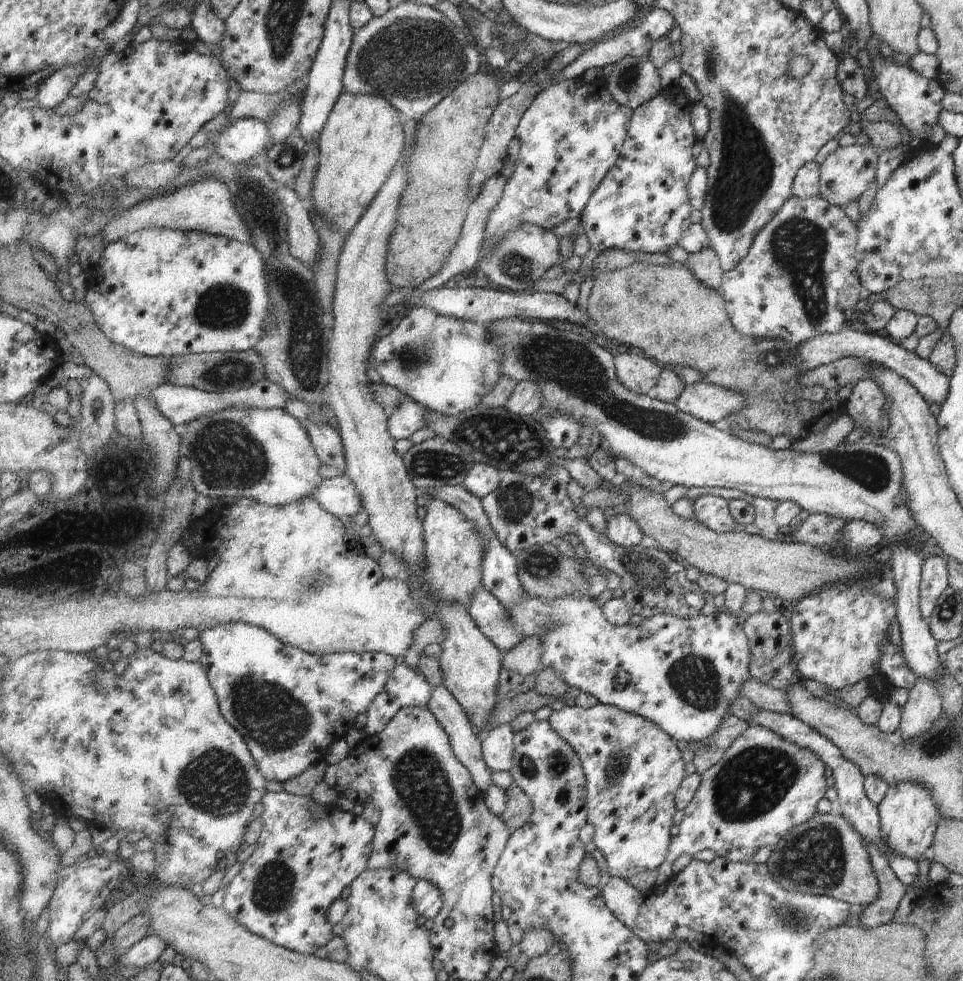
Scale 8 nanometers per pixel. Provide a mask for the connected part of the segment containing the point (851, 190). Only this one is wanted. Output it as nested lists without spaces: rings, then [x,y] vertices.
[[[853,144],[847,147],[837,147],[835,152],[828,154],[825,160],[818,165],[819,182],[818,192],[821,198],[839,208],[852,201],[858,200],[866,188],[875,183],[875,168],[879,157],[879,150],[873,144]]]

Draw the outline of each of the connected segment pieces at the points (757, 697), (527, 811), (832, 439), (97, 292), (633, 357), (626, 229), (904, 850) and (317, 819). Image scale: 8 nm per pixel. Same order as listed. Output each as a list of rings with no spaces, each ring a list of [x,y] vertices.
[[[751,677],[744,684],[741,696],[747,698],[753,706],[764,711],[791,716],[791,708],[785,696],[785,689],[775,689]]]
[[[519,785],[511,786],[509,790],[506,790],[506,796],[508,798],[506,809],[500,817],[508,824],[512,832],[515,832],[528,824],[534,811],[534,804]]]
[[[840,414],[835,420],[827,424],[825,430],[815,434],[809,434],[807,438],[794,441],[789,449],[794,452],[819,453],[832,450],[840,444],[843,438],[853,429],[853,421],[847,414]]]
[[[165,227],[145,228],[129,234],[119,242],[106,244],[98,260],[85,270],[87,275],[86,297],[84,302],[87,303],[91,312],[95,314],[95,320],[101,330],[116,342],[118,345],[127,346],[129,350],[137,354],[145,354],[151,357],[167,356],[178,357],[190,353],[214,353],[223,352],[245,352],[249,349],[255,349],[257,342],[265,336],[265,330],[273,325],[269,320],[271,312],[271,293],[269,292],[268,279],[268,261],[264,254],[253,244],[245,244],[237,239],[227,238],[221,235],[212,235],[201,231],[192,230],[175,230]]]
[[[626,352],[616,356],[617,376],[635,394],[652,395],[664,368],[646,355]]]
[[[675,83],[665,87],[651,102],[634,110],[627,141],[620,148],[620,160],[613,165],[580,216],[593,249],[603,252],[618,248],[641,254],[659,254],[671,252],[680,246],[681,236],[693,224],[694,208],[689,194],[689,182],[699,168],[695,162],[700,140],[692,123],[694,106],[695,103],[689,100],[683,88]]]
[[[900,782],[897,786],[890,786],[885,791],[883,800],[876,806],[879,817],[879,836],[889,848],[889,854],[905,856],[907,860],[918,858],[929,852],[933,842],[935,827],[940,821],[939,812],[933,806],[932,794],[929,794],[921,784]]]
[[[285,790],[280,793],[266,793],[263,797],[262,804],[264,811],[261,816],[264,825],[261,838],[254,844],[254,851],[244,862],[241,871],[239,871],[229,883],[230,885],[226,890],[221,906],[223,906],[233,918],[236,918],[243,926],[248,927],[248,930],[253,931],[255,934],[261,935],[263,938],[268,938],[271,942],[301,954],[315,954],[318,948],[326,946],[327,942],[335,937],[332,932],[333,926],[331,926],[331,922],[329,922],[329,918],[327,918],[329,908],[343,896],[345,888],[351,886],[353,882],[356,881],[356,878],[360,877],[361,874],[368,869],[368,862],[373,850],[373,838],[376,837],[376,826],[371,826],[367,820],[357,818],[357,816],[353,816],[353,814],[349,814],[349,812],[340,810],[337,806],[323,806],[313,798],[289,794]]]

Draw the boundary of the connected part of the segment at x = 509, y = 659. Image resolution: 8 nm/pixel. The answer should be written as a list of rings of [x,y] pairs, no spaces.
[[[539,636],[525,639],[511,652],[504,654],[504,668],[521,674],[523,678],[531,676],[543,662],[543,640]]]

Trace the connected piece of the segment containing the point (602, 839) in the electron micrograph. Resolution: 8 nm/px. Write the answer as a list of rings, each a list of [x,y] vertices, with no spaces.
[[[599,703],[593,708],[585,708],[579,706],[579,704],[567,705],[565,704],[563,708],[552,712],[548,721],[551,723],[553,730],[557,731],[571,746],[573,750],[579,755],[581,762],[584,765],[584,771],[588,778],[588,823],[592,824],[595,828],[595,833],[593,835],[593,841],[596,848],[601,852],[602,856],[606,859],[607,872],[611,877],[619,877],[625,880],[629,878],[636,877],[637,874],[643,874],[644,872],[653,872],[657,870],[665,858],[667,858],[667,852],[669,852],[669,847],[672,845],[673,836],[671,836],[671,826],[673,826],[673,816],[677,814],[677,806],[675,806],[675,794],[685,778],[685,762],[681,758],[682,752],[677,748],[677,741],[672,735],[667,734],[657,723],[651,722],[651,720],[639,715],[631,714],[631,712],[625,712],[621,710],[619,706],[613,706],[609,704]]]

